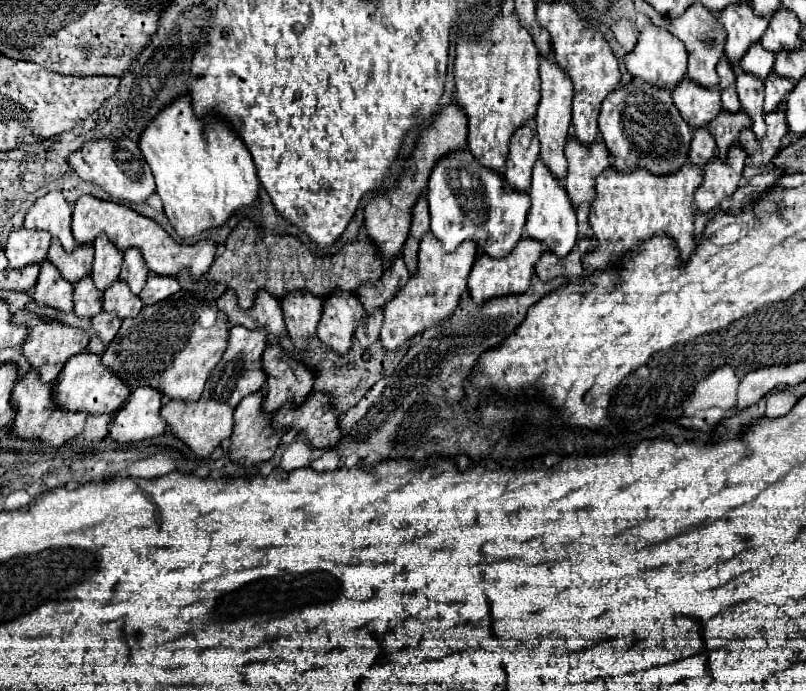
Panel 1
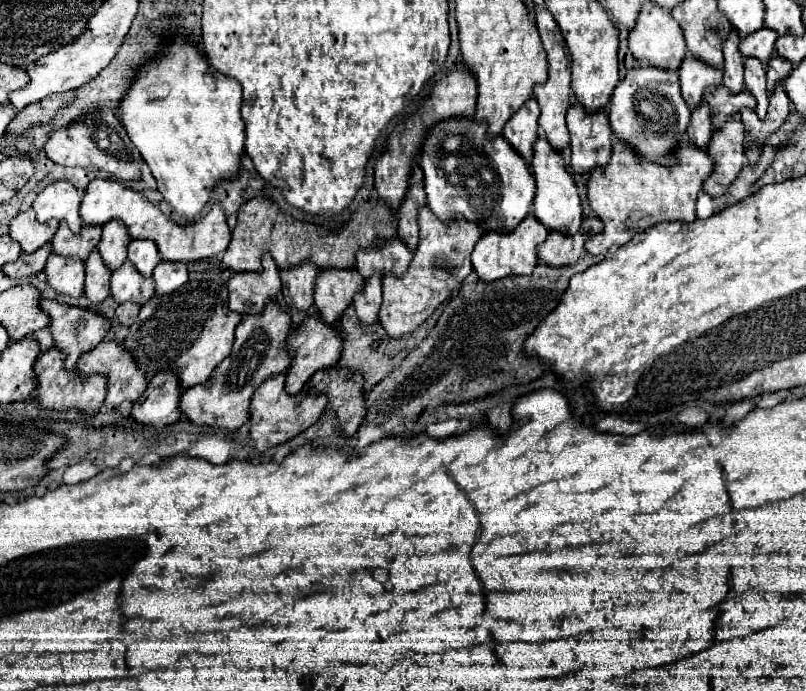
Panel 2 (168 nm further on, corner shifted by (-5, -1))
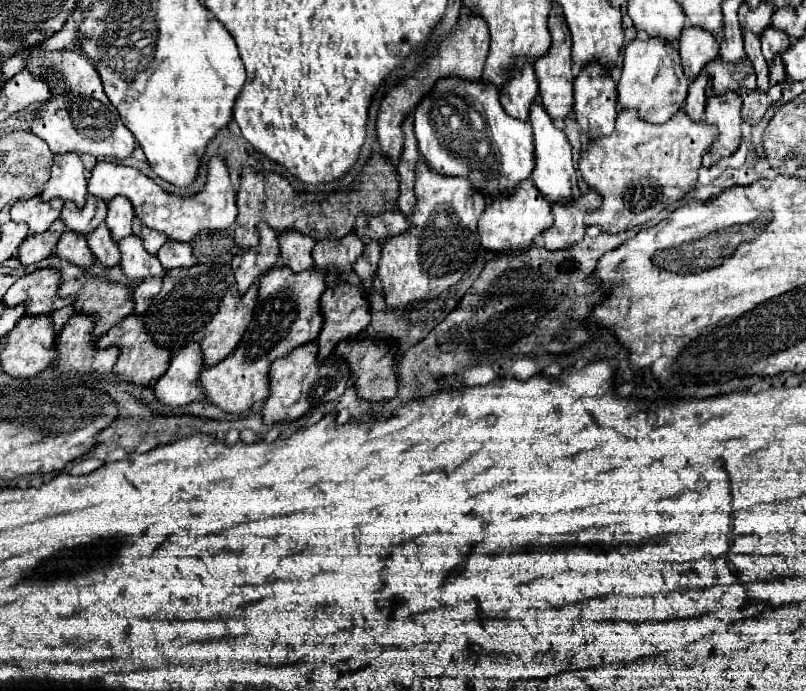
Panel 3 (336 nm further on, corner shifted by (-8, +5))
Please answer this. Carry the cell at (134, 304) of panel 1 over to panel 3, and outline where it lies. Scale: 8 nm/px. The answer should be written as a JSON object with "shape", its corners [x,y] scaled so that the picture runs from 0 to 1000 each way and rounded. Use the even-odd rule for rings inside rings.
{"shape":[[[156,343],[156,349],[151,349],[149,355],[149,386],[151,395],[161,404],[161,407],[179,407],[179,404],[199,404],[203,398],[203,389],[196,378],[196,372],[186,372],[174,349],[174,343]]]}

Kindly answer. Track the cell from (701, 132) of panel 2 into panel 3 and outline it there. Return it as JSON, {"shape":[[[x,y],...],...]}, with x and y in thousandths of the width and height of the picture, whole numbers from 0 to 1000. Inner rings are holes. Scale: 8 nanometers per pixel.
{"shape":[[[871,103],[868,111],[864,111],[864,114],[856,120],[856,129],[854,129],[854,140],[851,140],[849,161],[851,161],[851,166],[854,166],[861,178],[871,178],[871,175],[873,175],[876,123],[878,123],[878,111],[876,111],[876,103]]]}

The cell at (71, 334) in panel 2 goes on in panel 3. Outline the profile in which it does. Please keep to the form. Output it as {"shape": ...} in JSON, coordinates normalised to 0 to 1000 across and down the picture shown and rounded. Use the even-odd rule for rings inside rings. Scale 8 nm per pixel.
{"shape":[[[109,401],[109,410],[102,404],[77,410],[72,427],[94,430],[92,450],[122,462],[114,476],[117,491],[132,485],[141,470],[146,470],[146,465],[164,453],[164,430],[159,415],[114,401]]]}

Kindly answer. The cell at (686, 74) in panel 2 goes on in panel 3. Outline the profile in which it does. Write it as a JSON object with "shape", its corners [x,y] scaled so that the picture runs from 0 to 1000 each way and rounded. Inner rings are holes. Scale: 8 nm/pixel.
{"shape":[[[854,36],[844,54],[849,109],[861,117],[881,88],[891,85],[891,74],[893,62],[888,59],[888,54],[881,54],[881,48],[871,48],[871,42],[861,42],[859,36]]]}

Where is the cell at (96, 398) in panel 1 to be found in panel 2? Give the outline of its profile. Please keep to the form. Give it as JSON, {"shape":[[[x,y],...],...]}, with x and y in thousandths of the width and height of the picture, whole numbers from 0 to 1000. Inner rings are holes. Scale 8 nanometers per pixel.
{"shape":[[[128,493],[123,496],[115,508],[105,511],[98,517],[93,537],[100,540],[128,540],[135,543],[135,560],[133,560],[133,577],[130,577],[130,589],[140,592],[145,586],[150,586],[153,580],[170,580],[175,575],[175,569],[182,563],[182,543],[177,537],[172,537],[167,520],[163,520],[163,511],[153,502],[153,496],[145,493]]]}

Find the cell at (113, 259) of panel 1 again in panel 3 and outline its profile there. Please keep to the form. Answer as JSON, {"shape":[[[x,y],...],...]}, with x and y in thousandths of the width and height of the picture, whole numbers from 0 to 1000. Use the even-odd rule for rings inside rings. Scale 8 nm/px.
{"shape":[[[141,285],[141,291],[134,294],[132,326],[136,331],[141,352],[149,352],[154,343],[164,340],[164,317],[166,305],[161,300],[161,291],[156,291],[156,285]]]}

